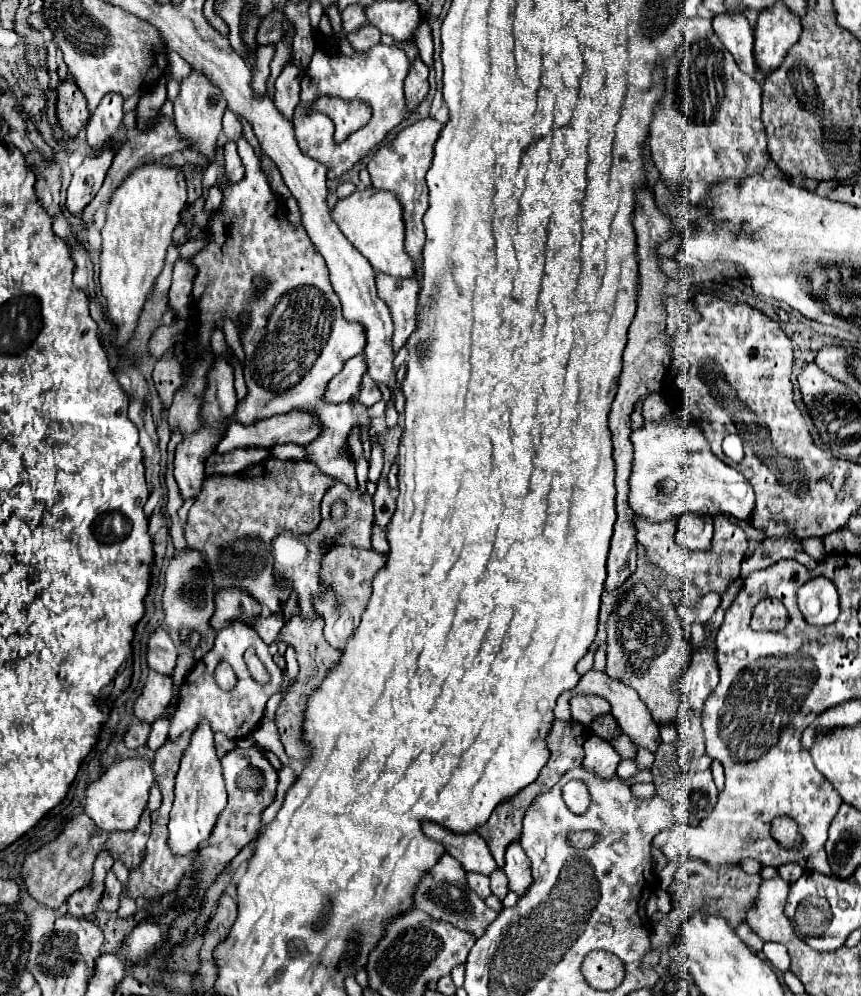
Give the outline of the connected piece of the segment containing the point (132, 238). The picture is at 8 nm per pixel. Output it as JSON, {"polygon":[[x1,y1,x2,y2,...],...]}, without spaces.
{"polygon":[[144,164,134,168,114,190,106,224,102,228,100,254,100,286,106,296,108,316,118,328,118,340,124,344,142,312,142,306,152,292,152,286,162,272,166,248,172,244,172,232,178,224,178,214,186,204,186,176,170,164]]}

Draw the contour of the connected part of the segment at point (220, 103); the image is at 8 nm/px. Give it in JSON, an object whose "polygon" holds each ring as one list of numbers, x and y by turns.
{"polygon":[[192,70,190,76,182,80,180,94,174,100,174,120,182,138,194,142,192,148,200,150,204,156,214,154,216,140,222,132,224,110,226,110,226,100,222,98,222,92,200,70]]}

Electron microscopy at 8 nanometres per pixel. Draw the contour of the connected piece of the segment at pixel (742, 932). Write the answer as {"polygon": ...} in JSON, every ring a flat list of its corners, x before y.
{"polygon":[[742,922,738,928,736,928,736,934,742,938,742,942,746,942,746,946,750,946,752,952,760,952,764,942,750,930,750,926,746,922]]}

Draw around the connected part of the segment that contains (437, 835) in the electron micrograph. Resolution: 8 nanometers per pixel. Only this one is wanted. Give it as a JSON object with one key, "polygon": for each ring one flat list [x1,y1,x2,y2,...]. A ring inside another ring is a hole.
{"polygon":[[426,822,424,834,432,840,440,842,450,856,454,856,466,872,478,872,478,874,492,874,498,866,486,846,486,842,480,838,480,834,454,834,450,830,442,830,442,826]]}

